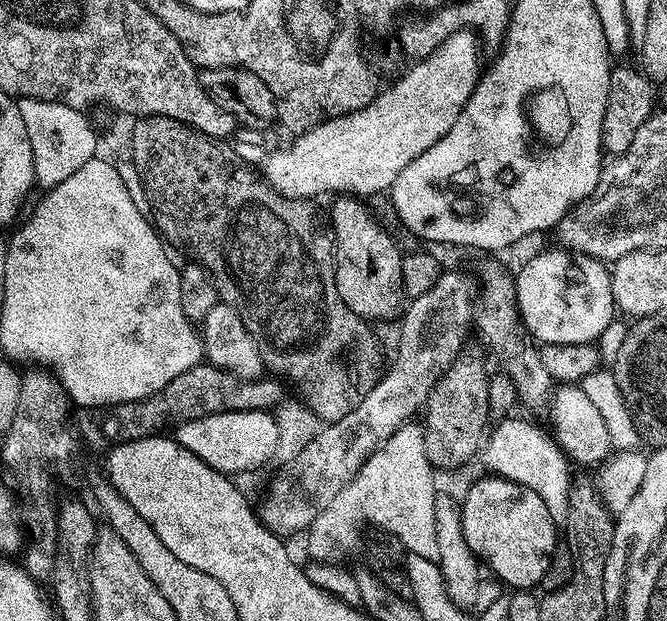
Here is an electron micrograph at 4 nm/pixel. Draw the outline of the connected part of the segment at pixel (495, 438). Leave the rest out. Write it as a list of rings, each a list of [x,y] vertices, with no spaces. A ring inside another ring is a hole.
[[[505,418],[491,429],[486,443],[482,448],[484,464],[491,475],[502,480],[513,480],[538,494],[542,502],[546,502],[546,510],[554,514],[564,514],[568,511],[568,468],[570,461],[561,452],[547,431],[542,432],[528,420],[512,420]],[[492,436],[492,437],[491,437]]]

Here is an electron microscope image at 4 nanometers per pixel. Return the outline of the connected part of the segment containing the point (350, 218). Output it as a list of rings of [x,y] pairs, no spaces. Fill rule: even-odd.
[[[336,198],[332,204],[332,216],[330,212],[330,223],[332,225],[333,234],[336,237],[335,244],[335,258],[336,258],[336,289],[338,294],[342,298],[342,302],[346,302],[346,306],[350,306],[353,317],[359,318],[360,316],[364,320],[392,320],[395,321],[397,317],[401,315],[402,309],[406,304],[406,295],[403,286],[403,274],[402,274],[402,262],[404,256],[402,255],[400,248],[396,245],[391,238],[387,236],[382,229],[378,226],[378,222],[370,214],[367,203],[360,198]]]

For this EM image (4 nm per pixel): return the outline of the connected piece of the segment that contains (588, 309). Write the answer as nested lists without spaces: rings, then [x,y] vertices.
[[[555,250],[556,252],[540,252],[537,256],[532,256],[520,268],[520,273],[515,273],[516,282],[516,305],[520,308],[520,319],[524,321],[524,327],[527,328],[529,336],[533,341],[540,344],[569,344],[570,342],[586,342],[587,344],[599,341],[602,330],[610,326],[614,318],[614,305],[612,302],[612,273],[606,267],[605,261],[595,260],[589,256],[579,256],[576,252],[567,250]]]

